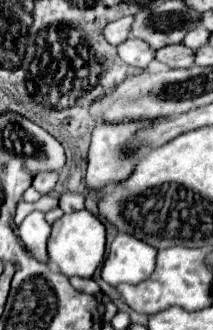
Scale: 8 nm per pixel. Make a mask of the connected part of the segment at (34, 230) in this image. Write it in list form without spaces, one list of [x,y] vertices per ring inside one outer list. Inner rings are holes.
[[[32,212],[20,224],[20,238],[24,246],[36,260],[44,264],[48,264],[48,250],[46,250],[48,236],[50,236],[50,224],[44,220],[42,212]]]

